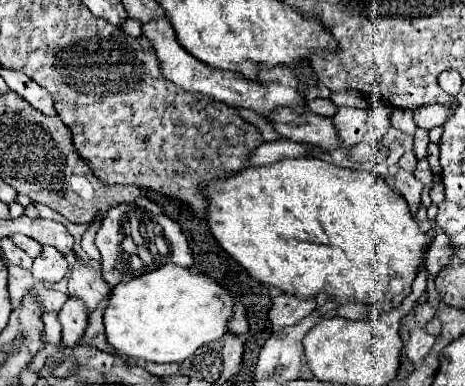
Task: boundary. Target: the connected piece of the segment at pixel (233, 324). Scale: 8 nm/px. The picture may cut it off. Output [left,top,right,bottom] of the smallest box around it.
[230,303,248,335]

